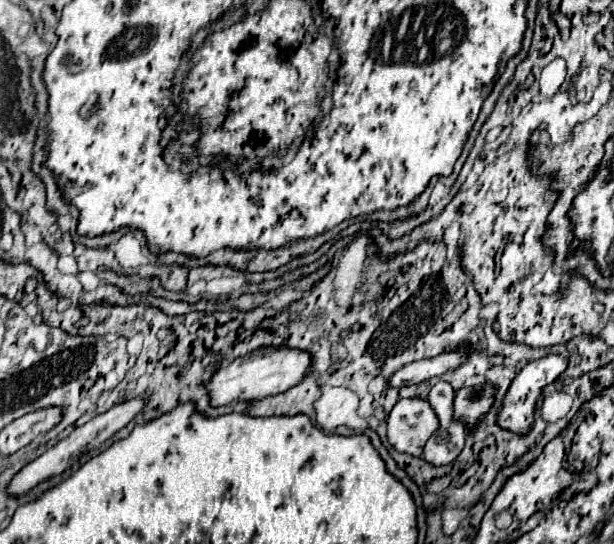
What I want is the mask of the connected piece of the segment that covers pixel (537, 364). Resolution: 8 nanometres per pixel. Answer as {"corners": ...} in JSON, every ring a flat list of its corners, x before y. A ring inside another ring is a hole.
{"corners":[[548,355,538,361,530,361,522,367,522,371,512,381,508,395,504,399,504,407,500,411,500,427,510,429,514,433,526,433,532,425,536,399,548,383,552,383,564,369,568,367,568,359,560,355]]}

